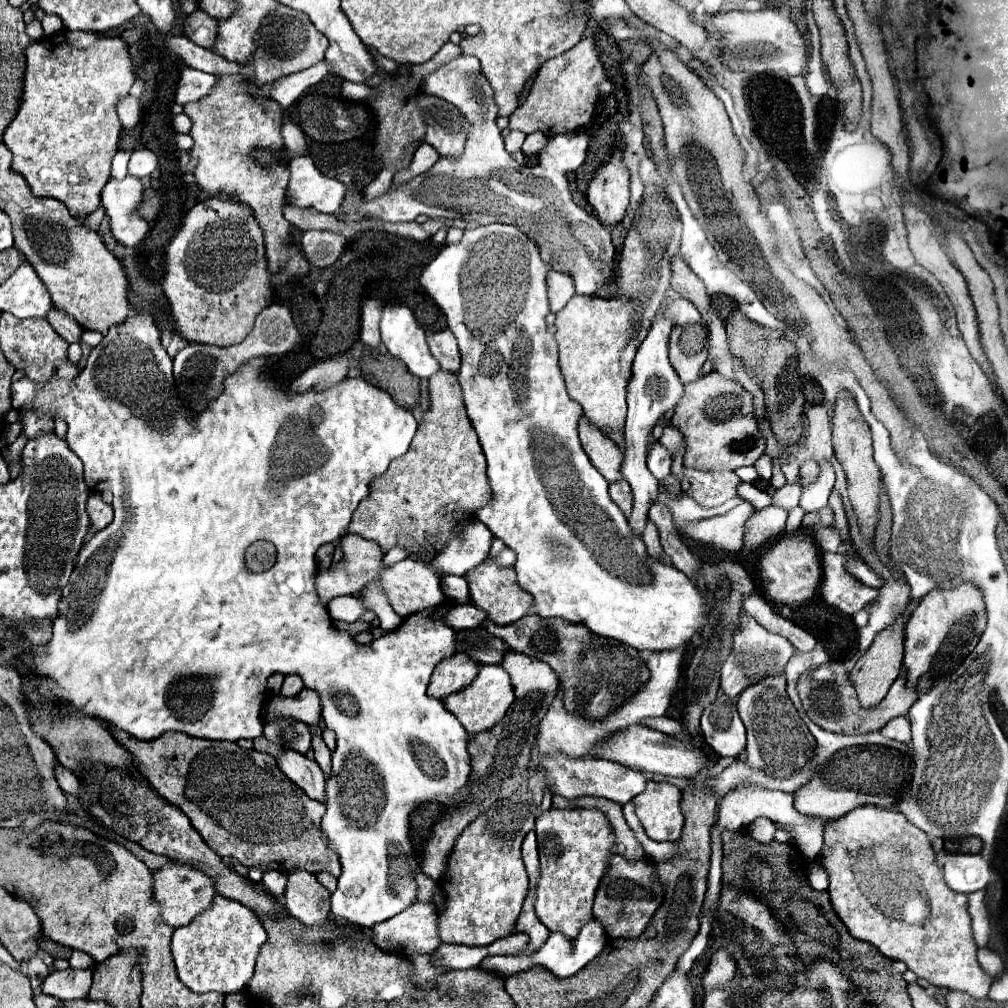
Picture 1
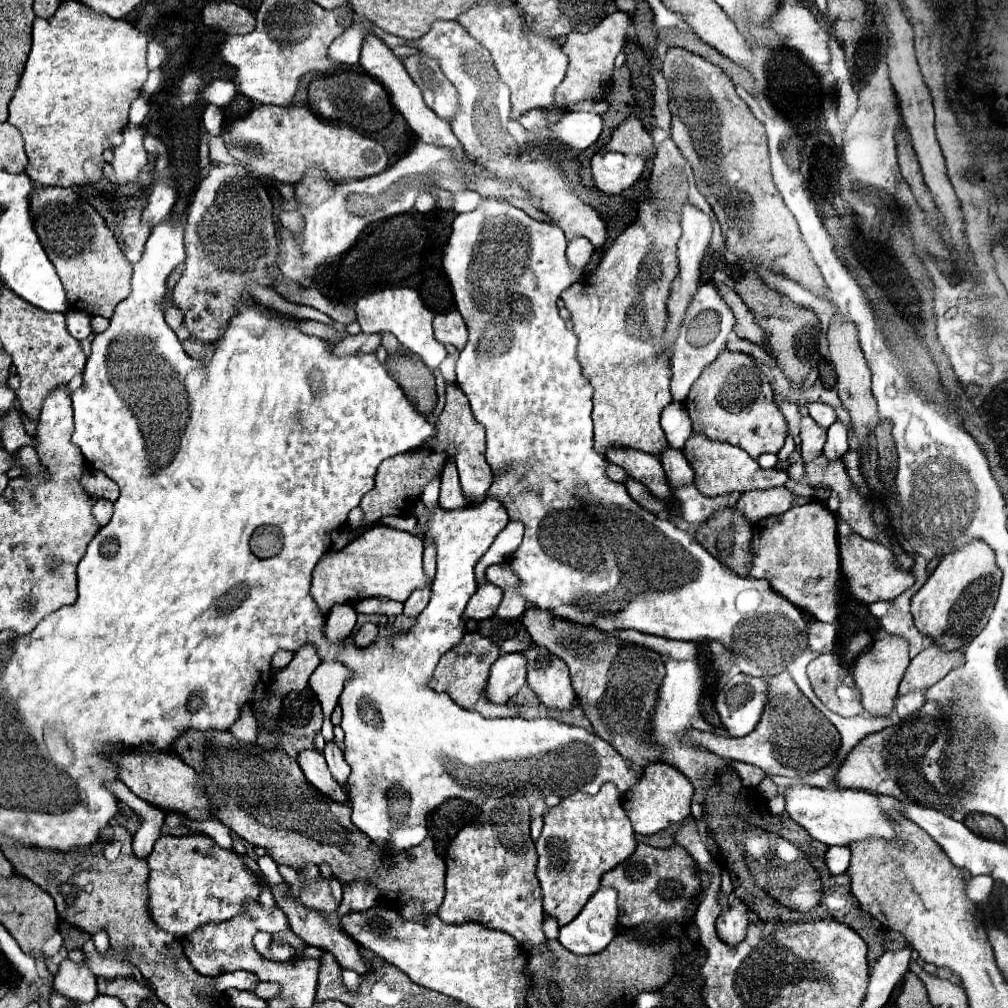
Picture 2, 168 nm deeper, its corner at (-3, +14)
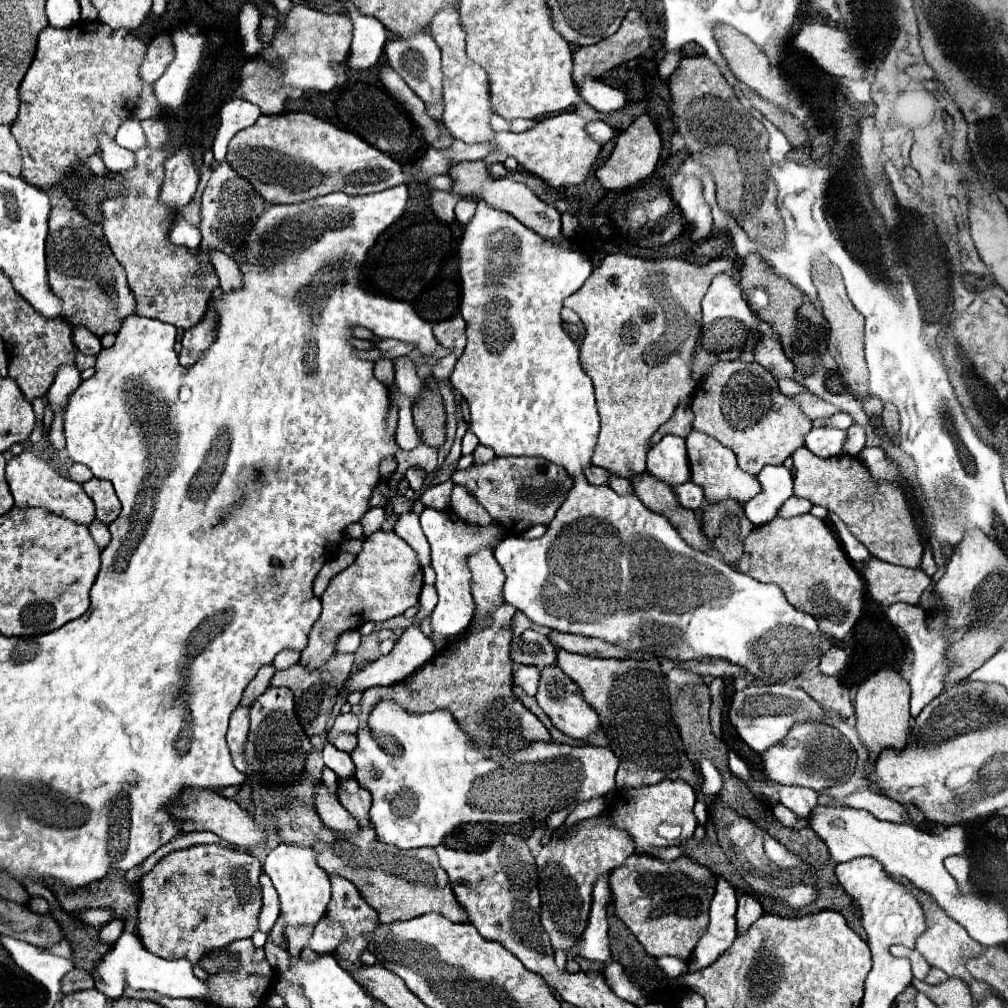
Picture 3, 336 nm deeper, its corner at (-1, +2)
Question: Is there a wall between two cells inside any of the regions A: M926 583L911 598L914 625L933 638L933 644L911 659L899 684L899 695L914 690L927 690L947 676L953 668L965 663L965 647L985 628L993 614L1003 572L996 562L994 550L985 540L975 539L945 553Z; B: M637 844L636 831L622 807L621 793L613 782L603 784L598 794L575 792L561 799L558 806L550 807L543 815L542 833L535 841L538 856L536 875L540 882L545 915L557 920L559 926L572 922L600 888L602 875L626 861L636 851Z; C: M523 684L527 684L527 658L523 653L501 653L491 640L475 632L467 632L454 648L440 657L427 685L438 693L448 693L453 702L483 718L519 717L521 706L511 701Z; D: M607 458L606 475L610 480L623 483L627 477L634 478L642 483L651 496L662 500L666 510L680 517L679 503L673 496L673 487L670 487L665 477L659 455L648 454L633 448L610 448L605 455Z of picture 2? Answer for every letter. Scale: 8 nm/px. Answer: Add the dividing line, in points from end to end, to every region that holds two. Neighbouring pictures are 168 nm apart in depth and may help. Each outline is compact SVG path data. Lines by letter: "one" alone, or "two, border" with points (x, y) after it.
A: two, border (933, 643), (935, 642), (948, 650), (963, 648)
B: one
C: two, border (501, 653), (490, 666), (485, 693), (496, 703), (510, 701)
D: two, border (607, 462), (616, 463), (627, 476)

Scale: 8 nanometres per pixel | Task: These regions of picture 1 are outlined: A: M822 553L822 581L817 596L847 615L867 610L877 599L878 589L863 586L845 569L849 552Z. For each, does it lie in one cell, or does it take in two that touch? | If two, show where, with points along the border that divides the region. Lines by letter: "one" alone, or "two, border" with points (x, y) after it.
A: one

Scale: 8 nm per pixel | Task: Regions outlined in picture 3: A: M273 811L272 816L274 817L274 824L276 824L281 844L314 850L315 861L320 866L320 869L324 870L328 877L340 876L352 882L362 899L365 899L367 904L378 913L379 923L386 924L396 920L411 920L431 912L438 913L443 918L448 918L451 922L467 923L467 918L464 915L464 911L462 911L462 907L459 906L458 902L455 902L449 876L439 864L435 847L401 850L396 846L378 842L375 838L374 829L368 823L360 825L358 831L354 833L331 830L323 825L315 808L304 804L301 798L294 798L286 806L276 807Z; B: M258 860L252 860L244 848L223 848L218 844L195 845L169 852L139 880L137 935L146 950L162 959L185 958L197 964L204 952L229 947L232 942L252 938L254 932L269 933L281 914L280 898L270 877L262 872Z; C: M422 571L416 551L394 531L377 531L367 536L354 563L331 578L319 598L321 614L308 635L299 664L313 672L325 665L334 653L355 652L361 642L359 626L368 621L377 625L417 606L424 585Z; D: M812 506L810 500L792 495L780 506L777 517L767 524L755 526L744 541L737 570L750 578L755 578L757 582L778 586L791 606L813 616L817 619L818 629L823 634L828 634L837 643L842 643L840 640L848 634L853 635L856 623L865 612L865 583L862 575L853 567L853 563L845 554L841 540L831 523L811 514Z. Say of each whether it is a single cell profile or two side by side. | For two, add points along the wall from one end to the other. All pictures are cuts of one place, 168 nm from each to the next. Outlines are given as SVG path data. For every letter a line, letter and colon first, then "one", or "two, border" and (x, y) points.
A: one
B: two, border (262, 872), (258, 877), (262, 896), (261, 910), (258, 917), (259, 929)
C: two, border (356, 629), (354, 627), (345, 629), (335, 639), (335, 652)
D: two, border (809, 513), (802, 513), (791, 517), (777, 517)

